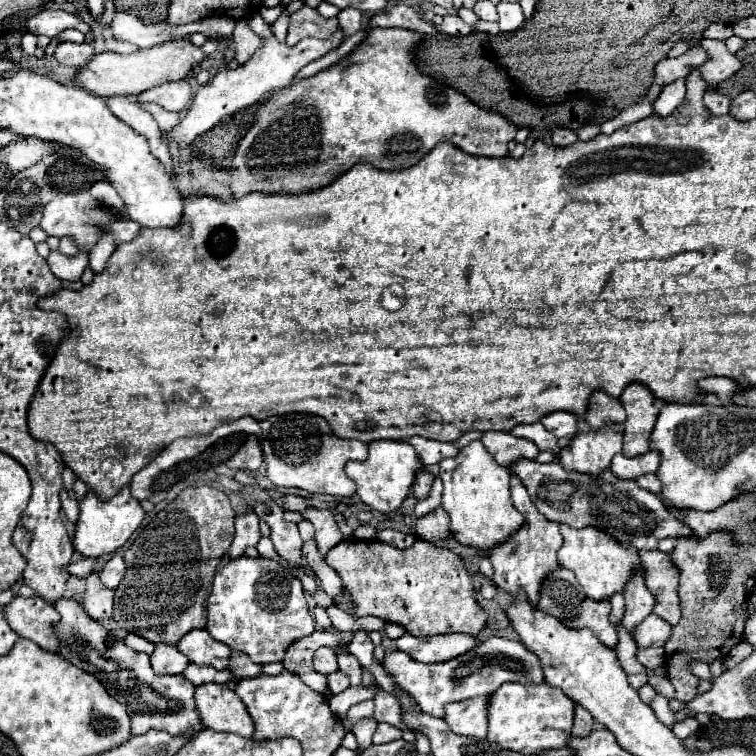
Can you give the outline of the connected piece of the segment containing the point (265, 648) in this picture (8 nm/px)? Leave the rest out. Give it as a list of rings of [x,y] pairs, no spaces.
[[[240,556],[230,560],[230,566],[222,566],[214,574],[214,584],[212,584],[212,594],[208,598],[208,624],[206,630],[214,640],[224,642],[232,650],[244,652],[252,658],[256,664],[264,662],[280,662],[284,656],[284,650],[298,638],[308,636],[314,632],[314,622],[308,612],[306,596],[302,590],[302,582],[294,578],[282,564],[276,560],[258,556],[258,558],[248,558]]]

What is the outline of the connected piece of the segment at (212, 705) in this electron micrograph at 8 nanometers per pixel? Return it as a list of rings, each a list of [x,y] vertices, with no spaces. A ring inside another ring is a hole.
[[[200,684],[196,686],[194,696],[206,728],[218,732],[232,732],[244,738],[254,732],[254,724],[244,702],[226,684]]]

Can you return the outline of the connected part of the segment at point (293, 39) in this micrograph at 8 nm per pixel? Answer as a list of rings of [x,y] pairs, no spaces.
[[[302,6],[294,14],[290,14],[286,44],[294,46],[302,38],[310,38],[310,36],[330,38],[330,34],[334,34],[334,30],[338,30],[338,26],[334,26],[334,18],[324,18],[318,14],[316,8]]]

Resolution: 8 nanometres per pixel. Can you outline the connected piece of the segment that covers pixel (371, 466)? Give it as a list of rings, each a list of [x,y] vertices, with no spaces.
[[[376,440],[368,446],[368,458],[366,462],[348,462],[346,474],[356,482],[358,490],[356,494],[360,500],[368,506],[372,506],[378,512],[390,514],[400,508],[402,500],[406,498],[414,478],[416,470],[422,466],[422,460],[418,458],[416,450],[408,446],[408,442],[400,440]]]

